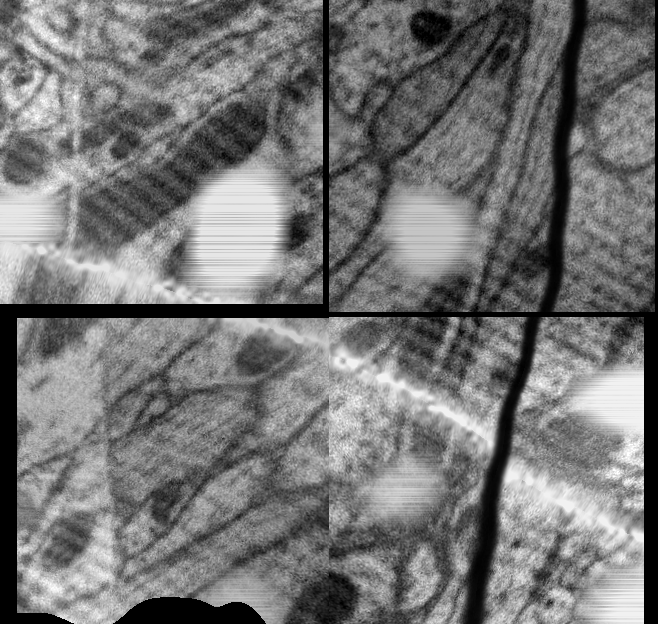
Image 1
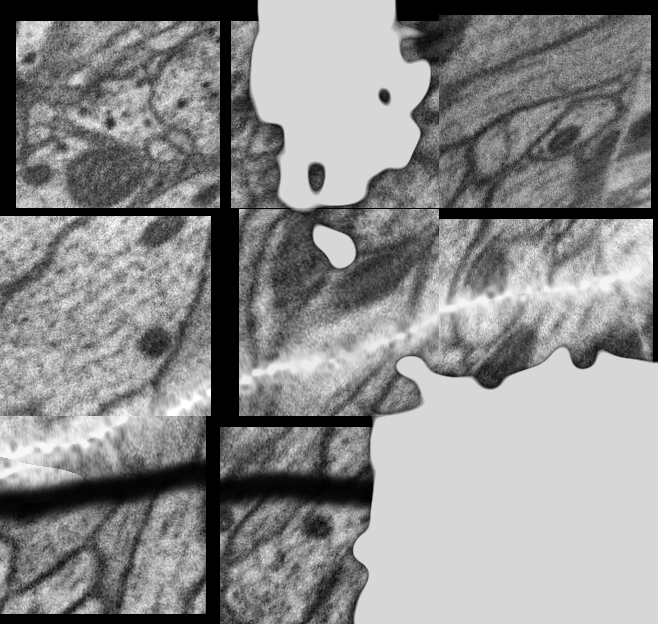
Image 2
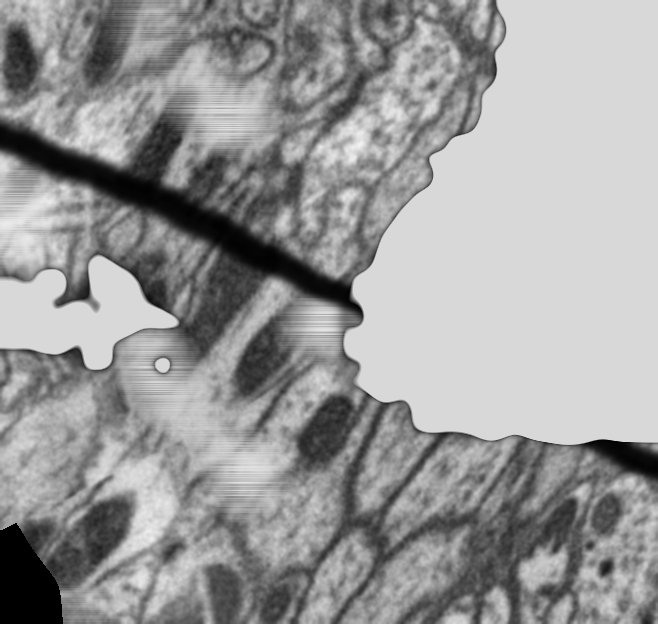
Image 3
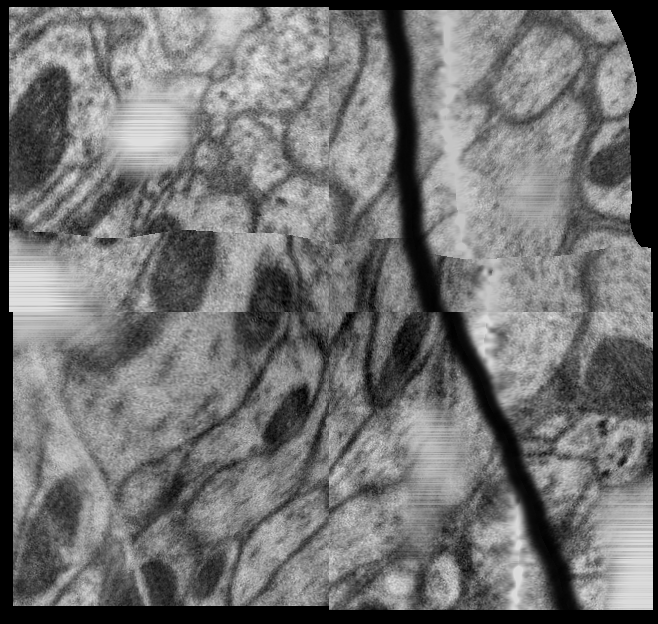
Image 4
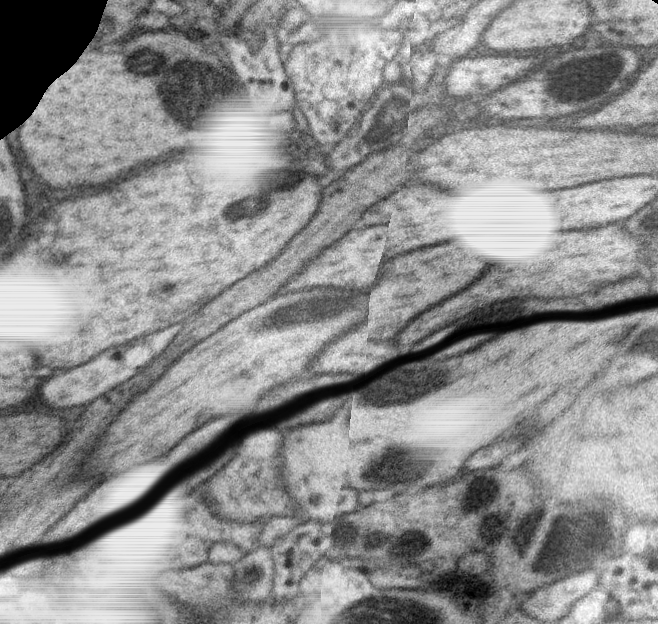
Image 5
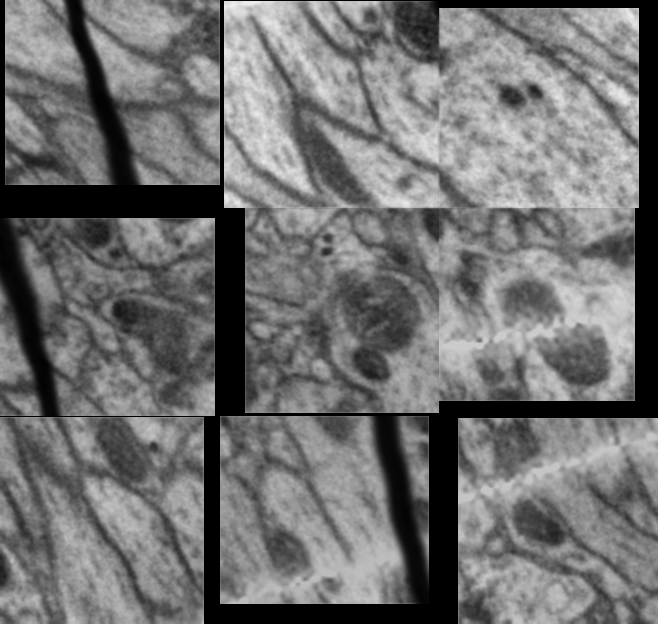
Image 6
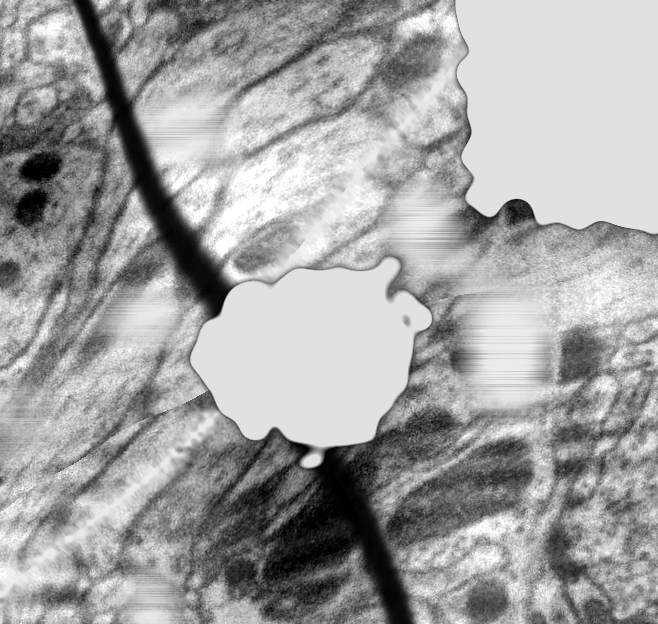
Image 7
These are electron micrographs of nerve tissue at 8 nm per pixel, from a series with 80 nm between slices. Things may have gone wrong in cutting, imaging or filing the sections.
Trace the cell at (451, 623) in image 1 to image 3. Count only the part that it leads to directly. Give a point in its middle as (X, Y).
(556, 619)

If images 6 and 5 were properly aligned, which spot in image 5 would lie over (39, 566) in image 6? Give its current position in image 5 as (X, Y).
(573, 121)

